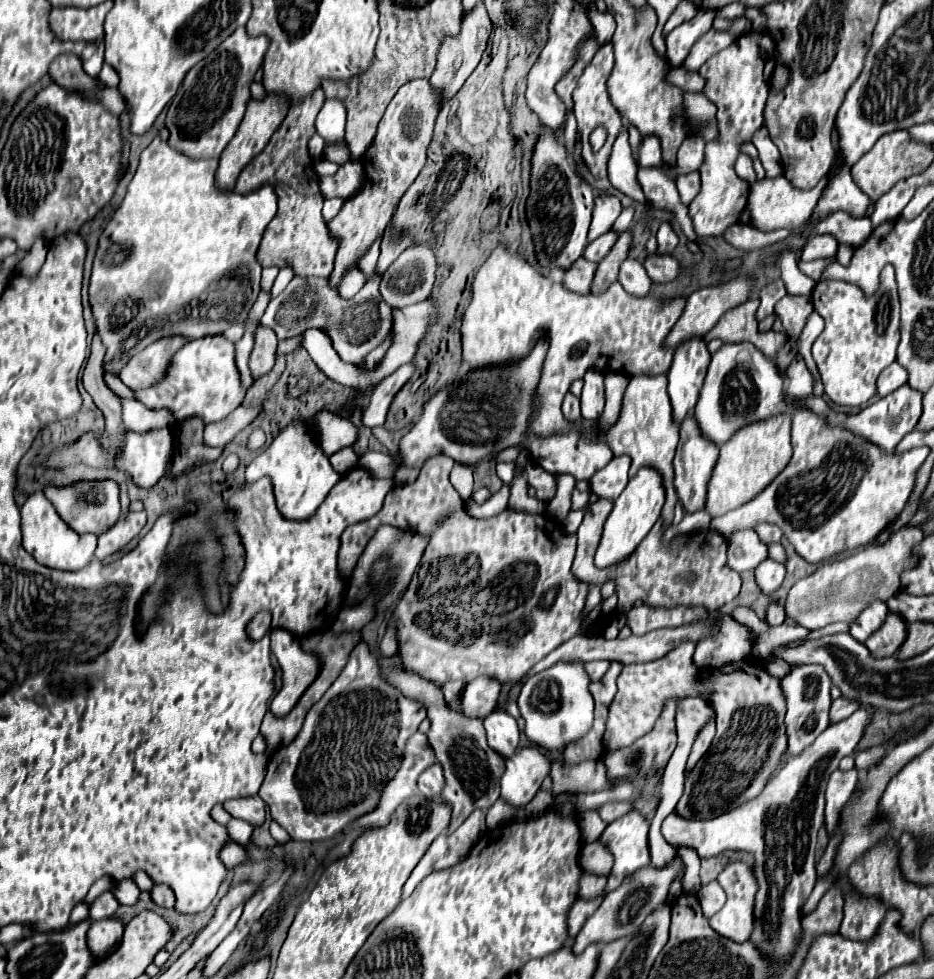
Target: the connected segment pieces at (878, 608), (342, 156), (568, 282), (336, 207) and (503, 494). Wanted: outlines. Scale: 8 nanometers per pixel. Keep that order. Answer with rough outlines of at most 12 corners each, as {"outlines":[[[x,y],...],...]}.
{"outlines":[[[884,601],[868,605],[850,623],[850,635],[864,643],[888,615]],[[348,143],[326,145],[326,159],[344,165],[350,161]],[[576,259],[566,271],[562,285],[586,295],[596,263]],[[326,199],[322,215],[326,222],[334,218],[342,199]],[[504,485],[484,505],[466,501],[474,517],[494,517],[508,507],[510,485]]]}

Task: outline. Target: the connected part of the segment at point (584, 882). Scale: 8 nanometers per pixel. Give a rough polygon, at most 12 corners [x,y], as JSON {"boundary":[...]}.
{"boundary":[[586,873],[580,880],[579,895],[594,899],[607,884],[604,876]]}

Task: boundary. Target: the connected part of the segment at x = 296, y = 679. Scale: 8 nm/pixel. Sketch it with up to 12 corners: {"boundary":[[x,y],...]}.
{"boundary":[[288,631],[270,633],[282,689],[270,709],[284,715],[314,681],[318,661]]}

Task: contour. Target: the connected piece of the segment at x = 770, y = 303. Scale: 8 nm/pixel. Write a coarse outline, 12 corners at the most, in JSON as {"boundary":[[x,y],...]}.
{"boundary":[[782,279],[760,291],[760,307],[756,319],[772,315],[784,295]]}

